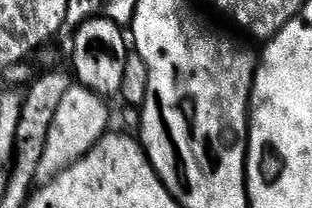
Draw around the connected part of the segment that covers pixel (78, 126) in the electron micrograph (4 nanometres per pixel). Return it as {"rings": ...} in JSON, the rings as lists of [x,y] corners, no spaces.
{"rings":[[[71,85],[64,91],[60,100],[55,100],[54,110],[50,115],[45,151],[42,153],[36,169],[36,179],[47,182],[70,163],[76,163],[103,135],[108,127],[108,103],[103,95],[97,95],[89,87]]]}

